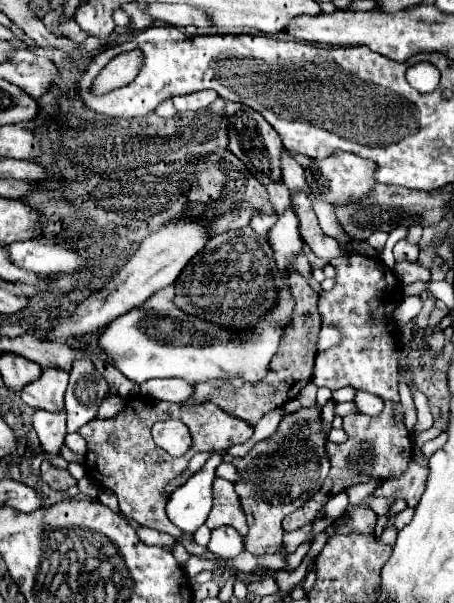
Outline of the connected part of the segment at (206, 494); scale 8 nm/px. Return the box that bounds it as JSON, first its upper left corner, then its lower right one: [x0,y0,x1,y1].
[167,455,221,533]

